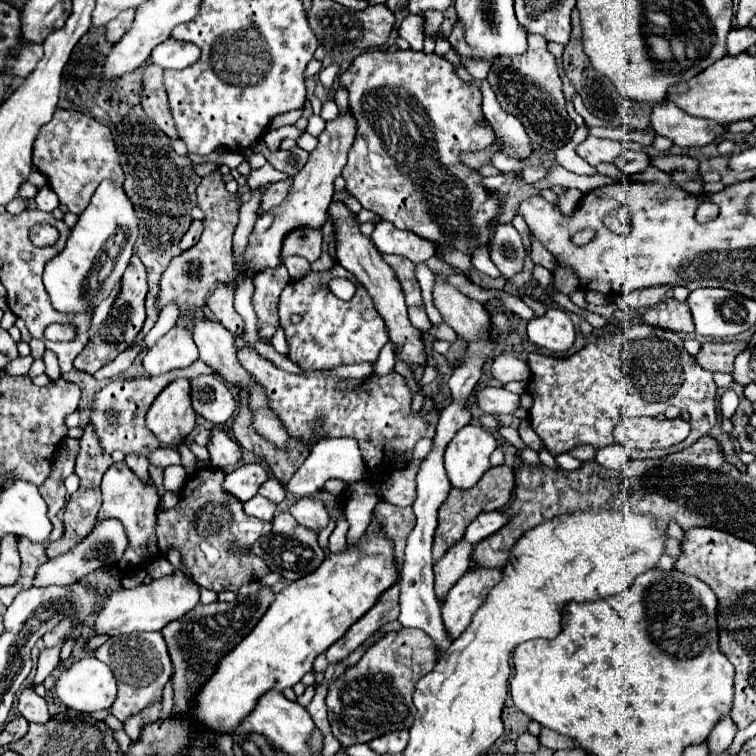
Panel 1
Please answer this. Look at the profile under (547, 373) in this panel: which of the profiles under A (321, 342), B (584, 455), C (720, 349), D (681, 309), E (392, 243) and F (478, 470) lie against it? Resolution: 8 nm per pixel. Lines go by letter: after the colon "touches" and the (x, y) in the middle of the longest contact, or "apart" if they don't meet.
A: apart
B: touches (582, 444)
C: touches (702, 367)
D: touches (659, 327)
E: apart
F: apart

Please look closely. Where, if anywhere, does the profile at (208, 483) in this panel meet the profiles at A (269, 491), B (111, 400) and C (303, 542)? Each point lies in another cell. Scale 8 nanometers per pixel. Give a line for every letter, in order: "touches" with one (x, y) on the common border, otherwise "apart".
A: apart
B: apart
C: touches (261, 558)

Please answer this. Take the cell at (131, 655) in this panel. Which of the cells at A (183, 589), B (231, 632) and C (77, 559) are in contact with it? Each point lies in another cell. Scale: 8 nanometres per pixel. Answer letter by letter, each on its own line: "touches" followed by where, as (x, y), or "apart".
A: touches (136, 632)
B: touches (169, 653)
C: apart

